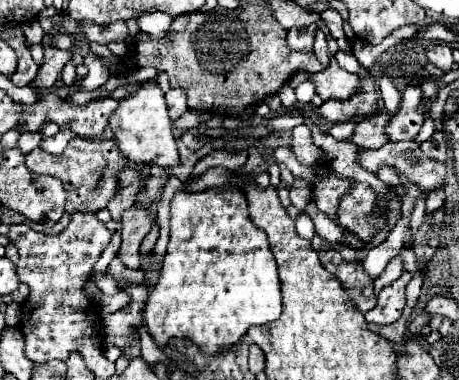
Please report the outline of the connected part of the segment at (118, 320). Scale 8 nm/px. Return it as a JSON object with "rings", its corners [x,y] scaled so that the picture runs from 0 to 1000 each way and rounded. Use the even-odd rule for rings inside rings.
{"rings":[[[272,745],[272,766],[285,776],[285,797],[277,813],[251,818],[246,829],[233,829],[224,855],[224,887],[229,903],[242,903],[268,924],[281,945],[303,934],[303,876],[298,861],[312,850],[312,808],[320,787],[320,750],[281,750]]]}

